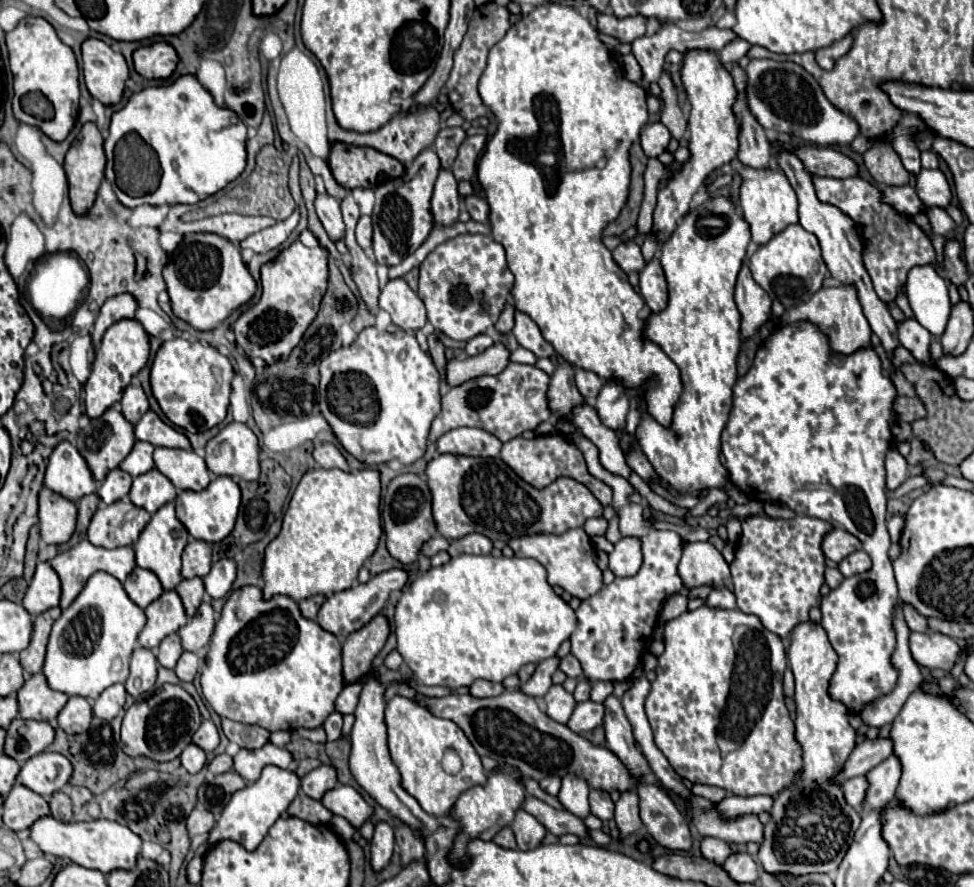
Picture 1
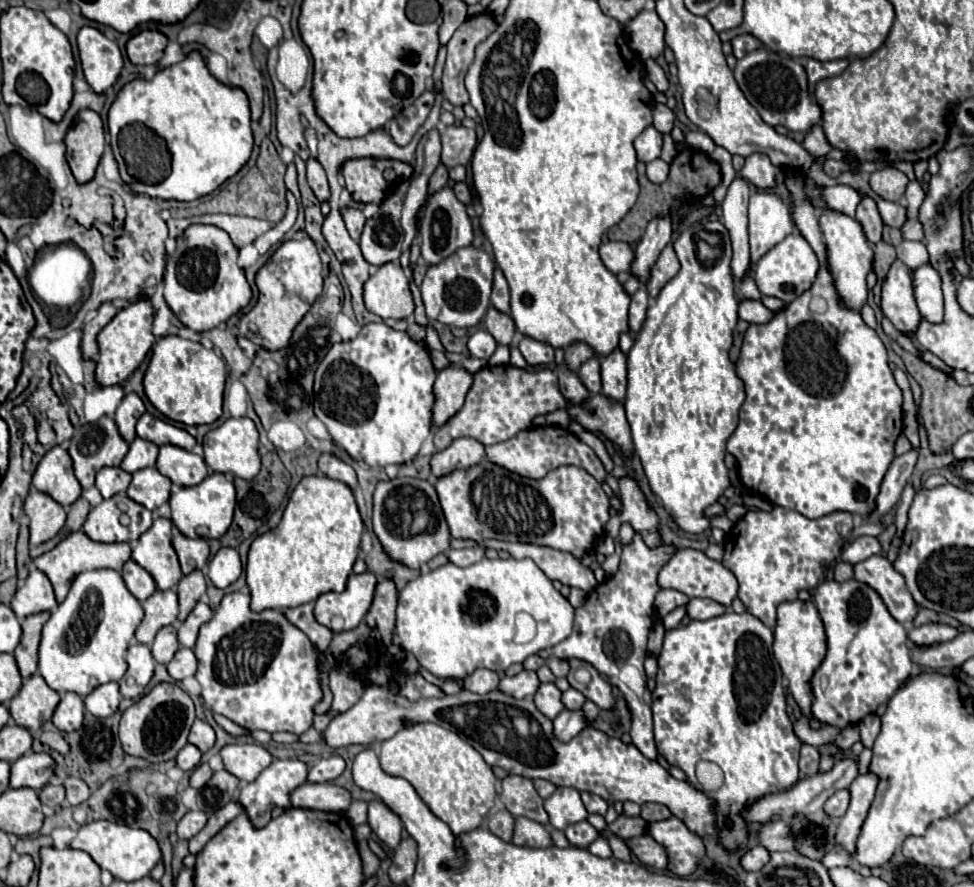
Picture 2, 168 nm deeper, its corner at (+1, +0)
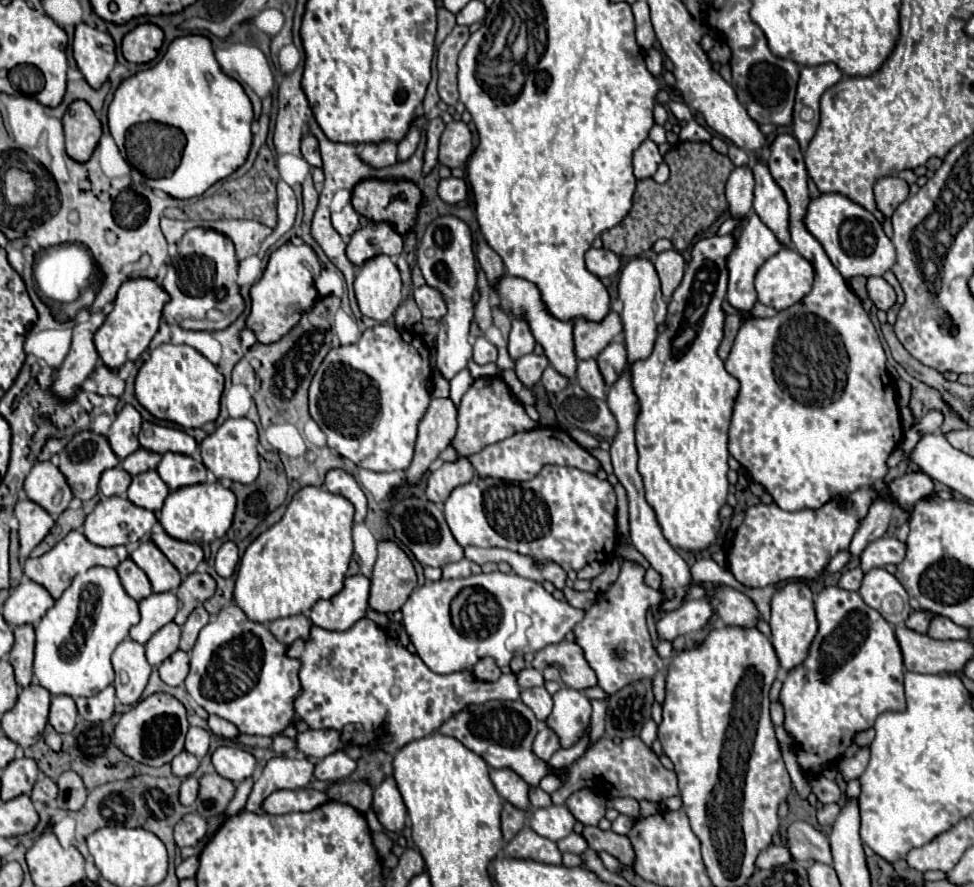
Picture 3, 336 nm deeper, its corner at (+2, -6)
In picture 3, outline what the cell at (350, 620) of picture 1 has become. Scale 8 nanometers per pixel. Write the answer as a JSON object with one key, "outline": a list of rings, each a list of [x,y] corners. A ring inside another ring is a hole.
{"outline":[[[353,575],[345,579],[343,591],[327,601],[317,601],[311,609],[313,625],[329,631],[347,631],[353,623],[365,617],[369,597],[369,579]]]}

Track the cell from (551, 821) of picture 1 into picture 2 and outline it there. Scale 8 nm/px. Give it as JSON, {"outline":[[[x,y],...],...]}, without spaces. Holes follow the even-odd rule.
{"outline":[[[506,775],[502,779],[500,801],[514,817],[528,817],[542,825],[548,825],[548,813],[544,811],[544,799],[536,793],[532,781],[520,775]]]}

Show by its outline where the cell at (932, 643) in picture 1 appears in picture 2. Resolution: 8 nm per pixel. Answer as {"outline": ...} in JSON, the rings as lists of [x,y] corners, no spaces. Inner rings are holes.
{"outline":[[[928,623],[922,627],[914,627],[908,637],[916,645],[934,645],[934,643],[944,643],[950,641],[958,635],[956,627],[944,625],[944,623]]]}

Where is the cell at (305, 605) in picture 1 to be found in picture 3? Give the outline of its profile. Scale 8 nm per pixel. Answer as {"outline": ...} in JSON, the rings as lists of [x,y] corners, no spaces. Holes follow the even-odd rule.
{"outline":[[[301,613],[301,615],[293,615],[293,617],[285,617],[285,619],[277,619],[269,625],[271,633],[285,645],[291,645],[297,639],[307,641],[309,633],[311,633],[311,621]]]}

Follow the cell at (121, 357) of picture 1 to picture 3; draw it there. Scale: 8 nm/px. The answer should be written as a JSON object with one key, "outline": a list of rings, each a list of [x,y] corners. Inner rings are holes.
{"outline":[[[131,279],[123,283],[113,303],[113,311],[107,315],[105,323],[95,333],[95,347],[99,357],[103,359],[105,367],[111,371],[121,369],[129,359],[137,361],[143,351],[149,349],[151,339],[155,337],[161,321],[163,305],[167,303],[169,295],[159,287],[157,281],[151,279]]]}

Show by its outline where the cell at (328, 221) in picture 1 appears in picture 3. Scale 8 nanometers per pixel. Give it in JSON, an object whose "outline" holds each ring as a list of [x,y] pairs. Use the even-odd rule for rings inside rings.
{"outline":[[[305,133],[305,135],[303,135],[301,153],[303,153],[305,161],[307,161],[311,167],[321,167],[321,155],[319,155],[317,139],[315,139],[311,133]]]}

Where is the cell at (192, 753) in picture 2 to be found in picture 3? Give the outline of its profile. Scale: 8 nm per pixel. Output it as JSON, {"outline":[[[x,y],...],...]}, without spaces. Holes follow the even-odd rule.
{"outline":[[[187,751],[179,753],[173,761],[171,761],[171,767],[173,767],[173,773],[177,777],[189,777],[195,773],[195,769],[199,767],[199,759]]]}

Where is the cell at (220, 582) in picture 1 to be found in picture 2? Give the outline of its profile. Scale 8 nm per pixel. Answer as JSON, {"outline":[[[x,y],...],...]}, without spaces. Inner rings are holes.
{"outline":[[[222,547],[214,559],[210,561],[210,569],[208,569],[208,579],[224,589],[230,583],[234,583],[242,573],[242,565],[240,565],[240,555],[236,549],[232,547]]]}

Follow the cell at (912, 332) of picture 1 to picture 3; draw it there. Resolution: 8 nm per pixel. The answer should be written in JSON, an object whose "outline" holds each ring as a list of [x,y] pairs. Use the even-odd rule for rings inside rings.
{"outline":[[[869,277],[867,291],[869,291],[869,297],[875,303],[875,307],[881,311],[889,311],[897,303],[895,289],[883,277]]]}

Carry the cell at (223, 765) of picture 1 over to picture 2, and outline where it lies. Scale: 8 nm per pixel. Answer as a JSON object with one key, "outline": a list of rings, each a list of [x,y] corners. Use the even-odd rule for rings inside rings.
{"outline":[[[202,763],[202,765],[198,765],[198,767],[192,771],[192,775],[190,775],[190,787],[200,789],[200,787],[206,785],[206,781],[208,781],[210,777],[212,777],[212,769],[210,769],[206,763]]]}

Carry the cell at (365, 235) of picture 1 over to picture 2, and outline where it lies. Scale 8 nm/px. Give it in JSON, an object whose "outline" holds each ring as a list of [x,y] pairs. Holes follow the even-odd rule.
{"outline":[[[344,207],[344,209],[342,209],[342,217],[344,217],[344,225],[346,225],[350,237],[352,237],[354,241],[358,241],[360,235],[362,235],[366,217],[362,215],[360,209],[352,209],[352,207]]]}

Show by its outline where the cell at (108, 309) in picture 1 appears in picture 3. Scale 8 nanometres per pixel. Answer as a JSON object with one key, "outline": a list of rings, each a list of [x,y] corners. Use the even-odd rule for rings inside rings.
{"outline":[[[99,311],[99,313],[91,313],[91,317],[85,323],[73,327],[71,351],[63,361],[63,365],[59,367],[53,383],[53,391],[61,399],[71,399],[71,395],[75,395],[79,385],[93,373],[95,363],[99,359],[93,345],[93,335],[103,325],[103,321],[105,315]]]}

